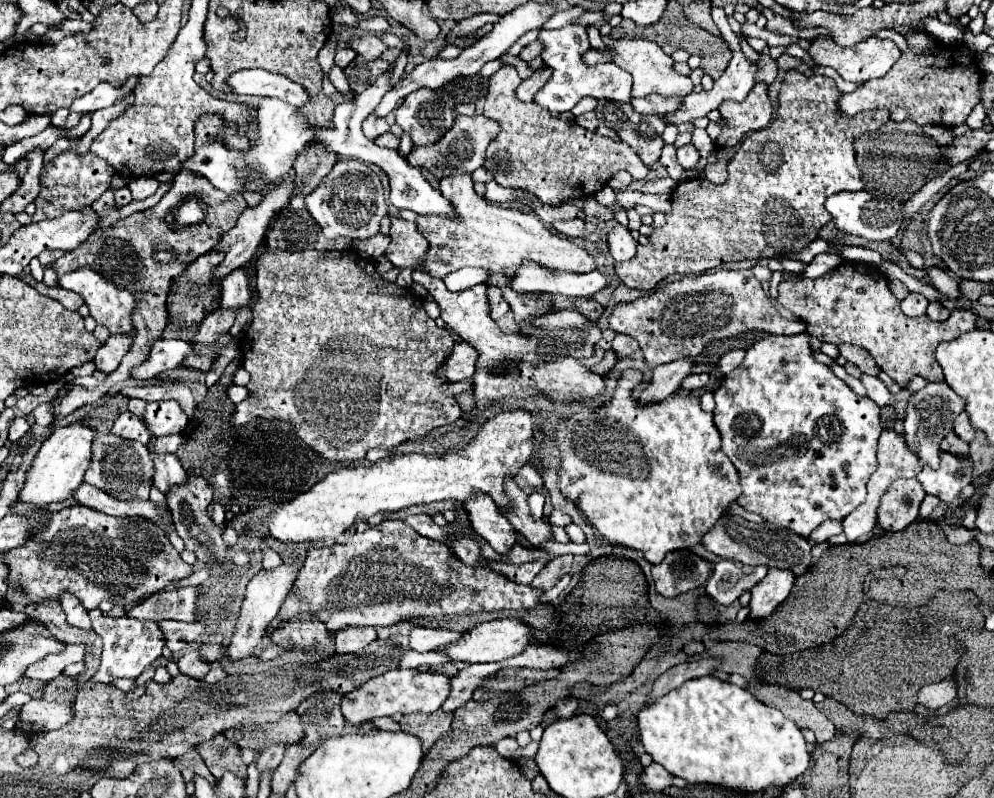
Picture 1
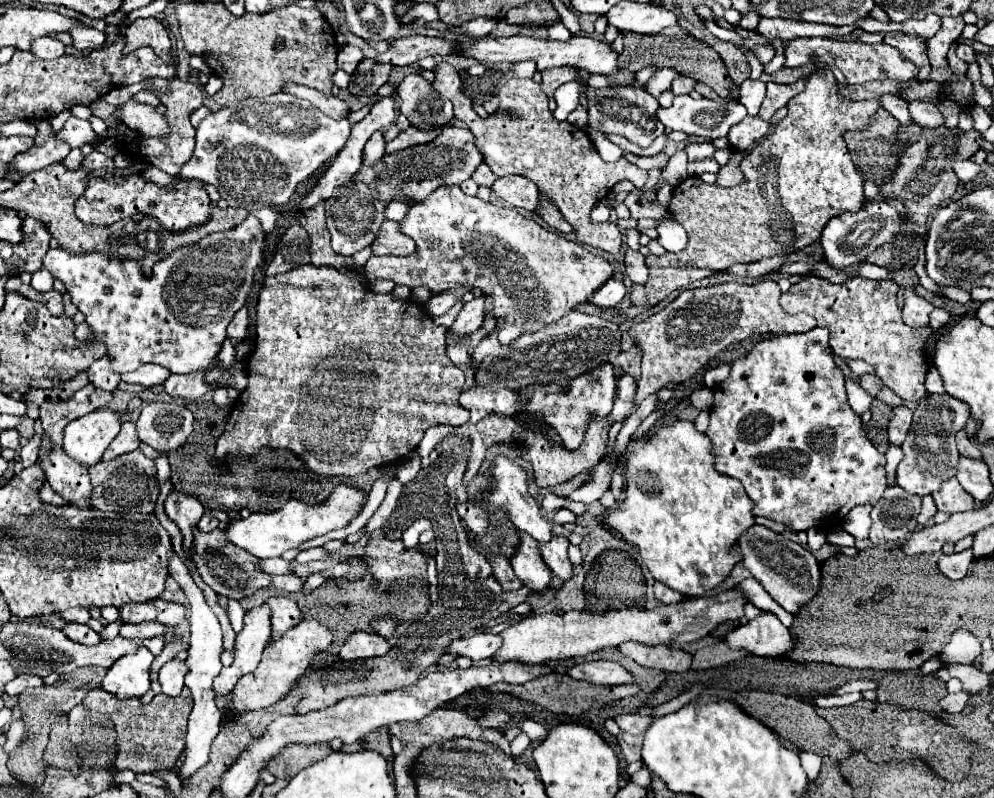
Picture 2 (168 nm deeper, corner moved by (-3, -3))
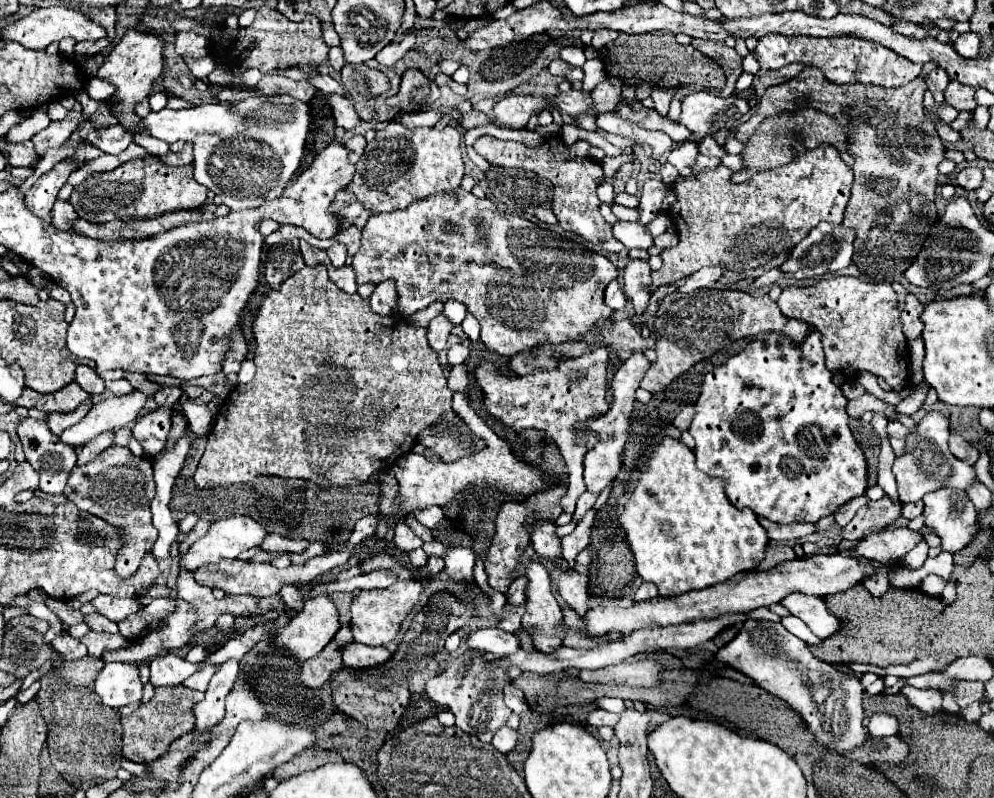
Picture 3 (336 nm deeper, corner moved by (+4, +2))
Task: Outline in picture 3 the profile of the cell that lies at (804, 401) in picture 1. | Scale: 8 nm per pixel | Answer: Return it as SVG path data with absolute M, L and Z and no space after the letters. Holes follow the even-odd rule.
M810 329L806 339L800 345L794 345L786 335L780 333L770 333L762 339L752 341L742 353L730 357L724 365L716 367L712 373L706 375L704 385L702 385L702 395L696 401L696 413L690 423L690 435L696 439L696 465L700 471L704 471L710 477L720 477L726 485L726 497L736 509L752 509L756 517L766 517L772 523L780 525L790 525L790 523L818 523L822 517L832 515L838 507L848 503L850 499L864 495L866 493L866 459L862 455L862 449L856 445L852 431L848 427L848 415L846 415L846 397L842 395L840 387L834 385L832 373L824 365L824 351L822 351L822 335L816 329Z

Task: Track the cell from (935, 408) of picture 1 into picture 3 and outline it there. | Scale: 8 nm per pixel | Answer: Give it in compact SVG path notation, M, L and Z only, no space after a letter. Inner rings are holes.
M930 411L918 421L916 429L910 433L910 437L906 441L906 453L902 457L896 457L894 467L892 467L902 503L920 501L926 493L940 489L940 487L952 487L958 491L966 491L966 487L970 487L970 483L978 481L974 467L968 463L962 463L960 459L956 459L950 453L948 435L950 435L948 419L946 419L946 415L942 415L938 411Z

